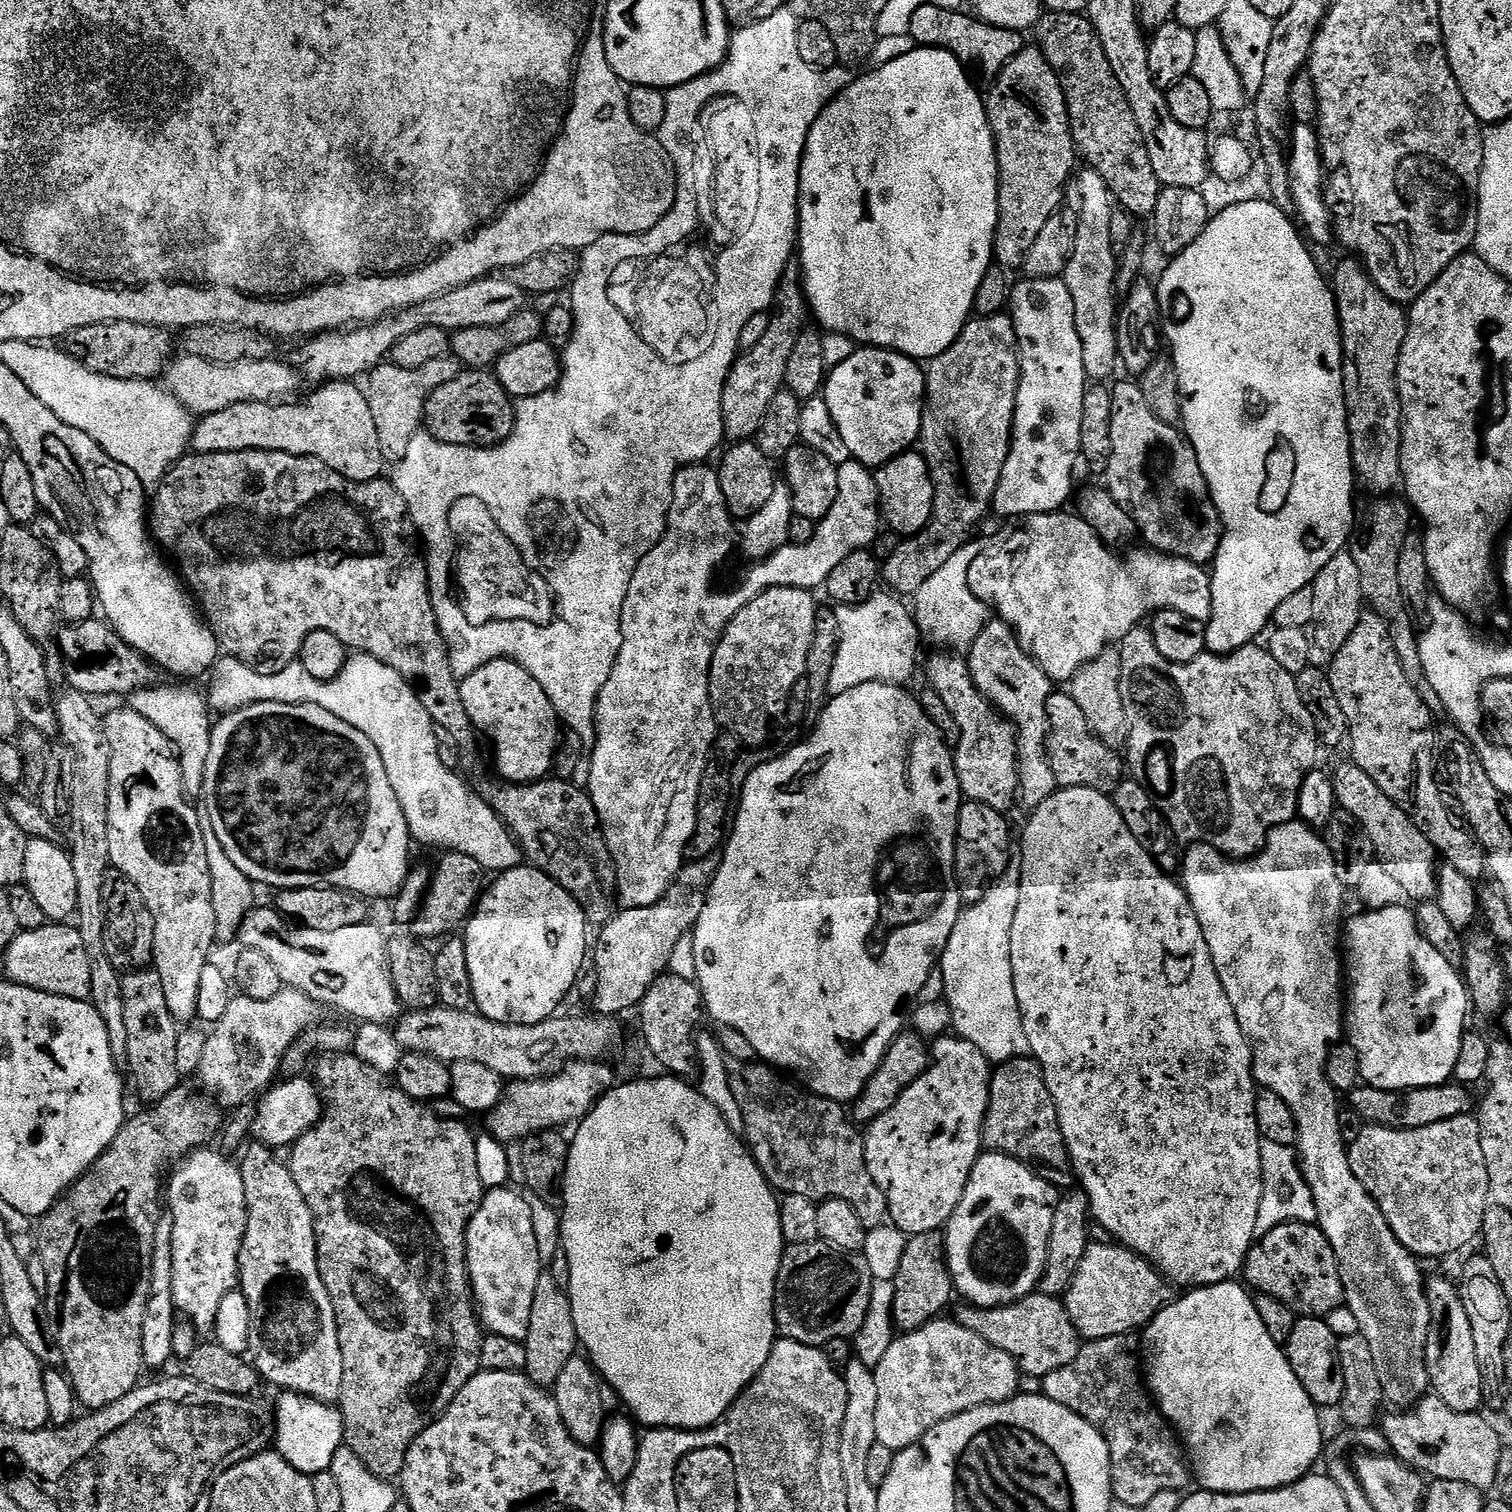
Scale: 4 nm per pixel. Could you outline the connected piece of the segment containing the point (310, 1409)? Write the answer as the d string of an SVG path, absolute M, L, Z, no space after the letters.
M281 1391L274 1403L276 1417L275 1451L280 1453L294 1470L303 1476L316 1476L329 1471L334 1462L334 1454L344 1444L344 1419L339 1407L316 1400L313 1396L300 1396L297 1392Z

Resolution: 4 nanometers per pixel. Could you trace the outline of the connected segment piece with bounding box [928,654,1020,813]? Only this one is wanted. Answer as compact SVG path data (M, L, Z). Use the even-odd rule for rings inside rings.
M932 655L936 656L928 660L928 680L960 731L960 737L954 743L960 795L965 801L1007 813L1008 807L1017 803L1020 790L1016 727L974 686L968 665L959 655Z

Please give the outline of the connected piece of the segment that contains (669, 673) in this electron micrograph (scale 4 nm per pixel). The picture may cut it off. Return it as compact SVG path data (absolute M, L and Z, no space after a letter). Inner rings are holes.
M848 459L845 464L838 467L838 498L834 498L834 506L830 506L830 514L826 514L824 519L816 525L816 533L810 542L800 547L785 546L779 548L765 560L753 563L752 569L740 580L737 588L728 588L725 592L716 589L716 571L727 562L732 556L732 547L735 549L738 544L738 528L734 523L733 517L722 514L722 501L720 498L720 473L715 467L708 468L707 463L688 464L680 469L679 474L674 478L672 487L672 501L670 502L670 514L668 515L668 525L664 531L664 537L642 558L638 570L634 570L634 578L630 578L630 590L626 590L626 602L622 606L622 646L618 658L614 662L614 670L610 670L610 678L606 686L598 694L596 703L596 742L590 751L592 754L592 767L590 769L590 782L586 789L594 802L594 810L600 819L600 829L604 832L604 837L608 843L608 849L612 855L612 861L616 867L616 890L618 904L621 909L641 908L642 906L654 906L666 894L666 890L680 874L680 869L686 863L686 853L688 843L696 829L696 803L698 802L698 790L702 782L704 765L708 762L708 753L712 751L713 744L718 739L718 729L716 719L712 717L712 703L710 702L710 690L708 689L708 675L710 666L714 658L714 650L726 630L726 626L738 614L738 610L745 608L758 594L762 594L771 588L806 588L816 590L824 586L830 574L836 566L841 565L842 560L853 551L871 549L875 545L882 532L882 517L880 514L880 495L873 469L867 468L865 464L860 464L857 460Z

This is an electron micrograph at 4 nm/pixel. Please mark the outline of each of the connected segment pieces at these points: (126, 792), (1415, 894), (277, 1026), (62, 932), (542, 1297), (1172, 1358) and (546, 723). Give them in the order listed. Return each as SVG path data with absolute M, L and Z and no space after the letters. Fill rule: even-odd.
M123 706L103 717L107 741L110 742L109 778L109 858L111 867L123 879L138 886L145 906L156 923L152 964L162 978L162 991L166 994L166 1006L181 1026L188 1026L197 1019L198 986L202 982L202 970L210 963L208 956L212 944L217 943L214 905L211 902L211 874L206 860L205 843L199 825L199 811L192 809L185 795L177 754L171 742L157 726L129 706Z
M1345 762L1337 772L1331 773L1331 778L1337 805L1360 823L1366 838L1370 838L1375 859L1382 870L1390 874L1396 889L1403 895L1405 892L1412 902L1435 901L1438 853L1430 838L1426 838L1412 819L1378 790L1378 782L1358 765Z
M287 986L274 994L274 998L266 998L266 1002L258 1002L258 998L233 995L230 1006L226 1006L226 1014L222 1014L222 1018L218 1018L218 1022L211 1025L207 1033L206 1054L202 1054L202 1066L198 1073L200 1084L205 1088L203 1091L224 1110L238 1109L259 1097L277 1079L275 1076L281 1071L284 1055L299 1035L312 1025L321 1023L320 1012L322 1006L316 1000Z
M46 922L38 930L20 932L2 957L3 975L13 984L21 984L46 994L88 1000L91 994L90 963L83 948L82 935L68 922Z
M549 1274L540 1275L538 1286L534 1286L534 1306L530 1306L530 1330L522 1343L526 1350L523 1371L527 1372L532 1381L546 1389L555 1385L558 1374L562 1374L562 1366L566 1366L566 1362L577 1355L578 1341L572 1303L567 1291L554 1282Z
M1225 1282L1210 1284L1206 1288L1194 1288L1183 1293L1184 1297L1173 1299L1161 1312L1153 1318L1142 1332L1142 1372L1146 1377L1147 1387L1156 1401L1156 1406L1165 1420L1172 1425L1177 1436L1180 1437L1186 1449L1186 1459L1190 1465L1191 1475L1205 1492L1228 1492L1232 1496L1247 1492L1269 1492L1275 1488L1284 1488L1288 1484L1298 1482L1302 1477L1309 1475L1324 1448L1324 1428L1320 1425L1321 1409L1302 1390L1302 1382L1298 1382L1298 1374L1288 1361L1287 1351L1270 1338L1266 1326L1256 1309L1253 1293L1243 1283Z
M495 660L474 670L474 674L463 677L460 680L460 693L466 714L470 714L477 733L487 743L488 740L492 743L495 775L501 781L532 784L551 773L548 771L556 756L556 739L561 729L554 706L550 698L546 698L546 690L538 686L538 682L525 668L512 660Z

